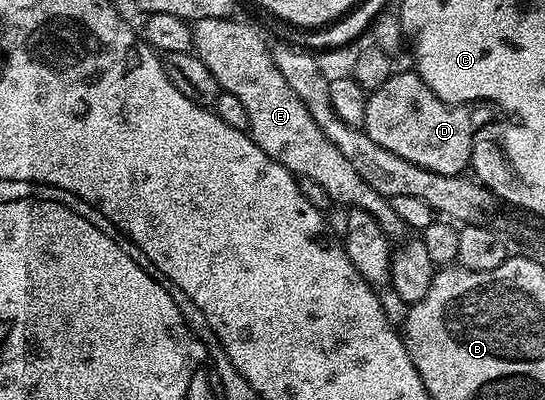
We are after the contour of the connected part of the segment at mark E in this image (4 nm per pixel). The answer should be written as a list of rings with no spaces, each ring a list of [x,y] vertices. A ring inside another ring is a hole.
[[[233,17],[197,19],[192,26],[193,53],[204,60],[208,72],[216,76],[219,87],[244,104],[250,125],[248,133],[255,144],[291,174],[316,180],[316,184],[321,184],[339,207],[368,212],[368,216],[380,224],[391,243],[398,244],[409,239],[411,228],[400,220],[400,216],[396,216],[396,208],[392,208],[390,199],[363,180],[360,172],[356,172],[350,161],[336,149],[336,144],[320,132],[320,124],[312,120],[312,112],[304,108],[304,100],[292,92],[280,68],[276,68],[271,47],[266,47],[265,40],[248,23],[234,21]]]

